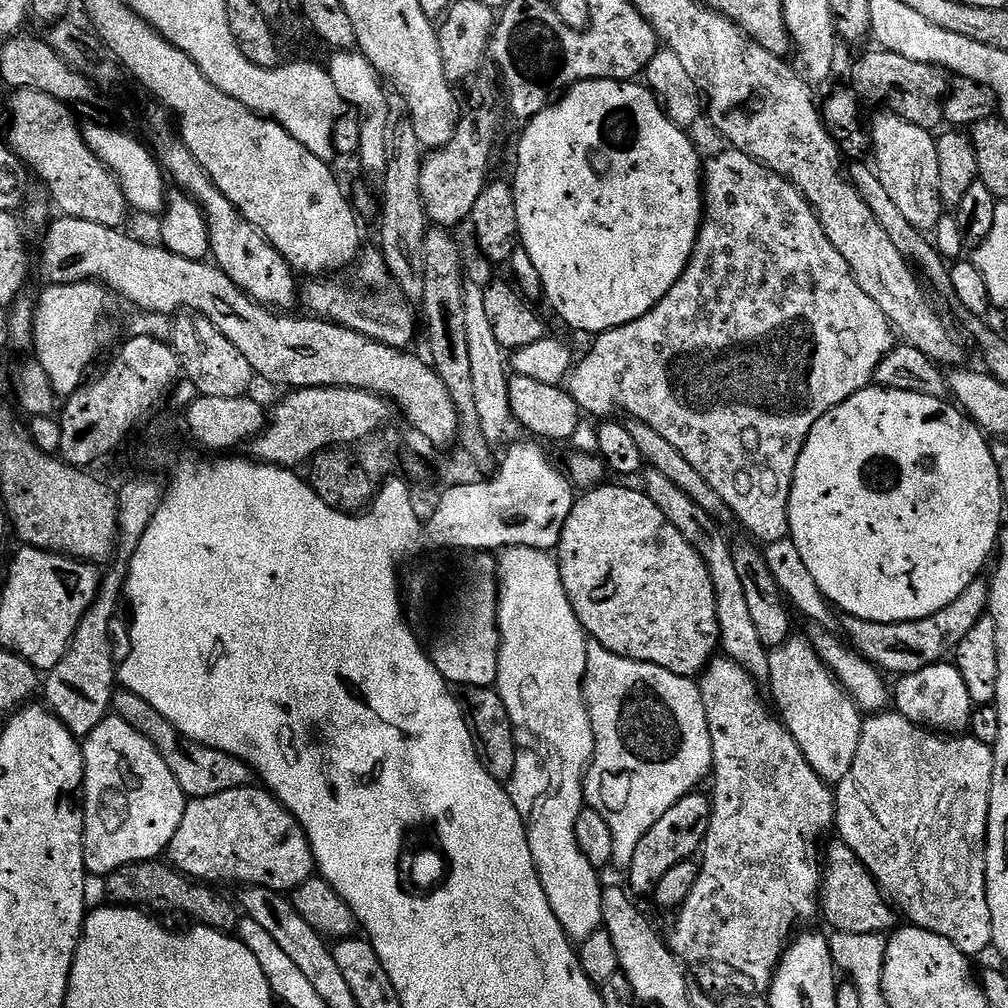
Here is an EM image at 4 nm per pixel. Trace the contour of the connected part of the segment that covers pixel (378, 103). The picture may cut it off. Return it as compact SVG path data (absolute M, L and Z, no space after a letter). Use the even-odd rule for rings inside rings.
M336 50L331 53L332 61L326 64L330 78L334 78L334 90L338 90L341 101L348 104L353 113L360 117L360 150L358 161L368 172L383 174L386 170L386 114L388 97L382 85L382 77L370 66L359 50Z

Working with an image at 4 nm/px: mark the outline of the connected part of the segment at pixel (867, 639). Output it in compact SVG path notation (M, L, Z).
M977 578L974 582L970 582L970 586L966 586L966 590L962 590L958 598L954 598L954 602L950 602L950 606L938 610L938 614L930 618L887 624L844 616L842 628L844 624L849 638L852 639L851 645L864 659L876 665L881 673L896 672L897 677L902 677L931 664L941 663L947 657L944 656L947 652L948 655L955 653L962 638L966 638L966 634L974 630L974 626L986 615L987 610L988 582L987 579Z

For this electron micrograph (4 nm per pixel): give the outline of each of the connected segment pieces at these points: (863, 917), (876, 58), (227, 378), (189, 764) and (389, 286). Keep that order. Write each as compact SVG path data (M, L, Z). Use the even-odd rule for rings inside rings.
M843 842L827 845L826 863L822 868L820 882L820 911L822 920L836 932L846 934L870 934L878 932L888 934L897 927L898 912L890 903L876 879L866 870L864 863Z
M875 50L868 52L852 68L852 80L855 91L863 94L869 92L880 100L885 100L887 107L896 115L902 116L906 122L914 122L918 126L932 130L942 120L942 101L949 89L949 81L945 73L933 64L914 62L910 58L902 58L902 54Z
M185 311L179 313L173 322L171 345L176 351L185 379L194 385L199 395L214 398L236 398L247 395L251 391L252 380L255 381L256 378L253 367L243 357L242 352L208 318Z
M123 690L113 691L111 711L124 722L130 722L130 726L134 726L142 734L146 734L150 742L154 742L166 766L170 766L170 774L178 778L178 786L182 786L185 797L197 800L210 794L222 794L222 790L245 787L251 781L248 779L253 779L252 769L243 760L181 736L180 731L169 720L162 718L162 714L158 714L158 710L150 706L150 702L138 698L138 694Z
M380 251L367 252L343 273L342 278L316 278L308 282L312 284L305 288L303 285L302 304L312 311L309 313L317 317L327 318L331 323L341 324L343 328L369 336L391 348L407 349L408 343L416 336L413 305L405 299L404 291L393 278Z

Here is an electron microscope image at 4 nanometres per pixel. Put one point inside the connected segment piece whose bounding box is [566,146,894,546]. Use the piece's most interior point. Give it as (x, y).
(766, 330)

